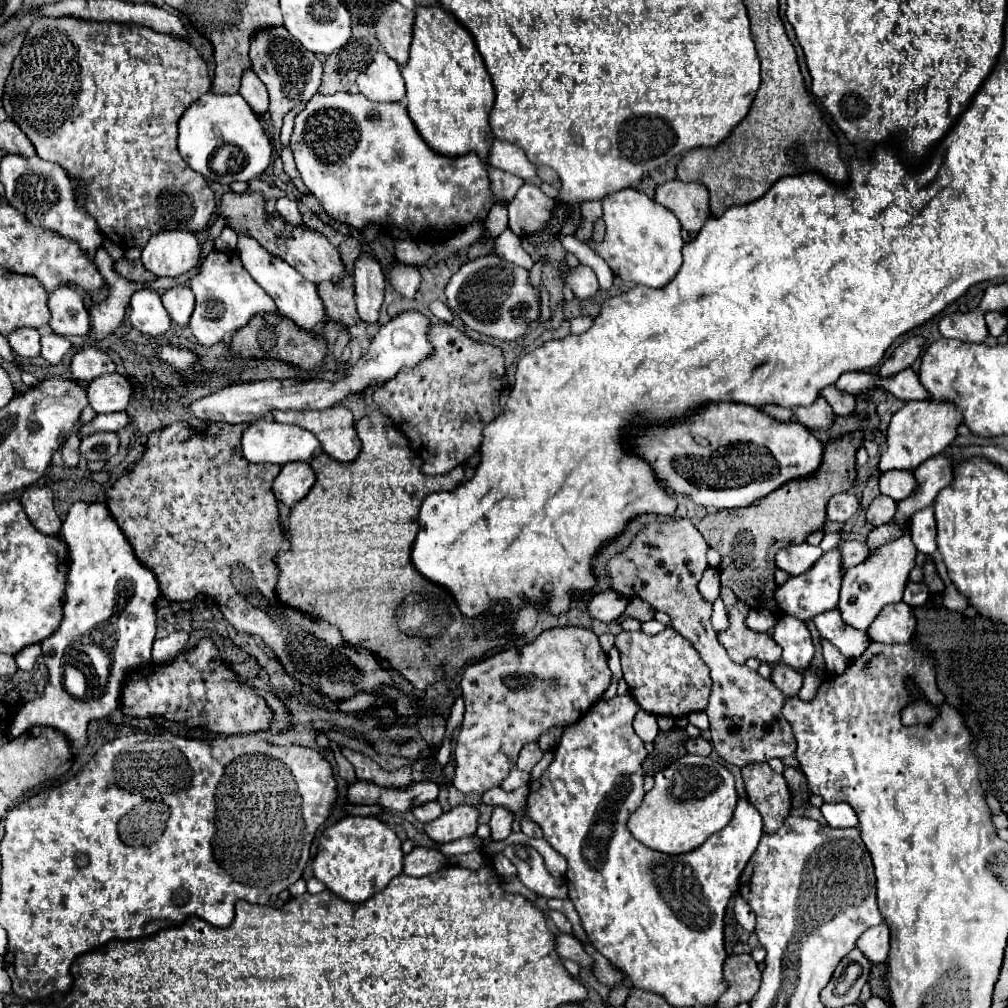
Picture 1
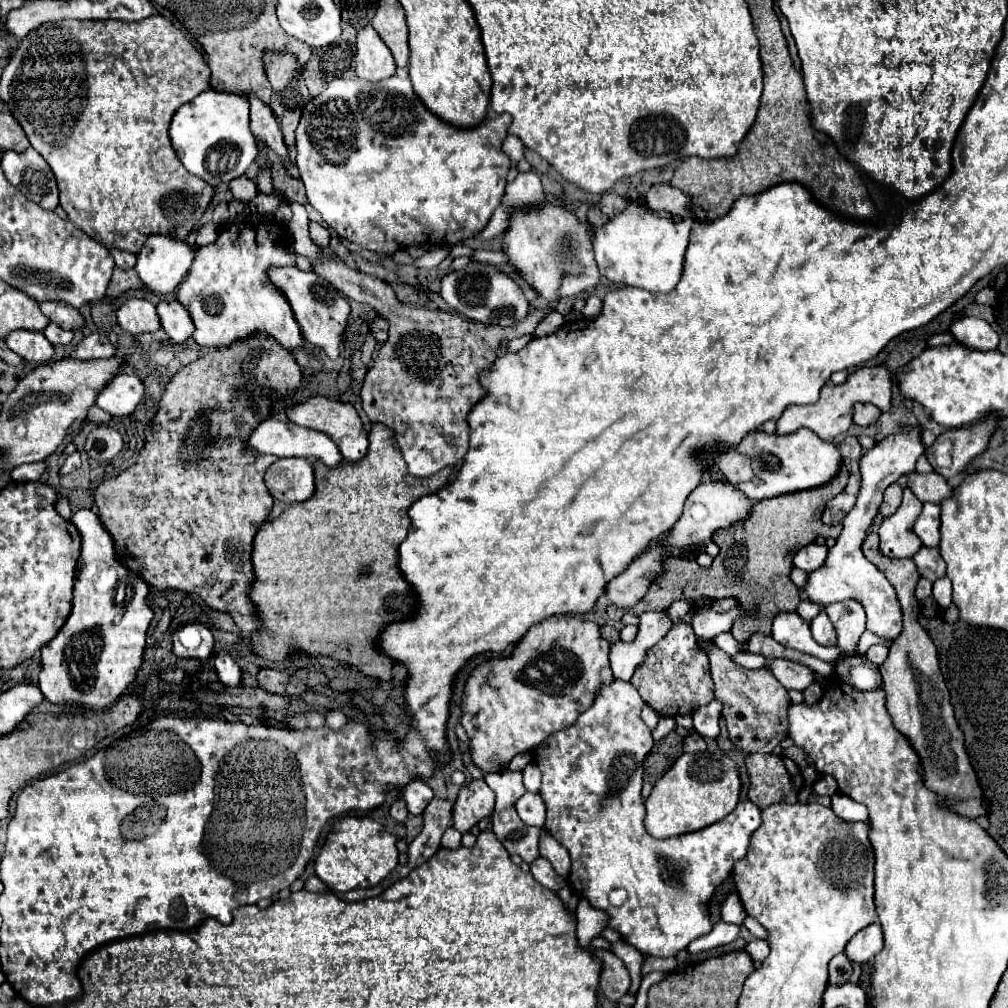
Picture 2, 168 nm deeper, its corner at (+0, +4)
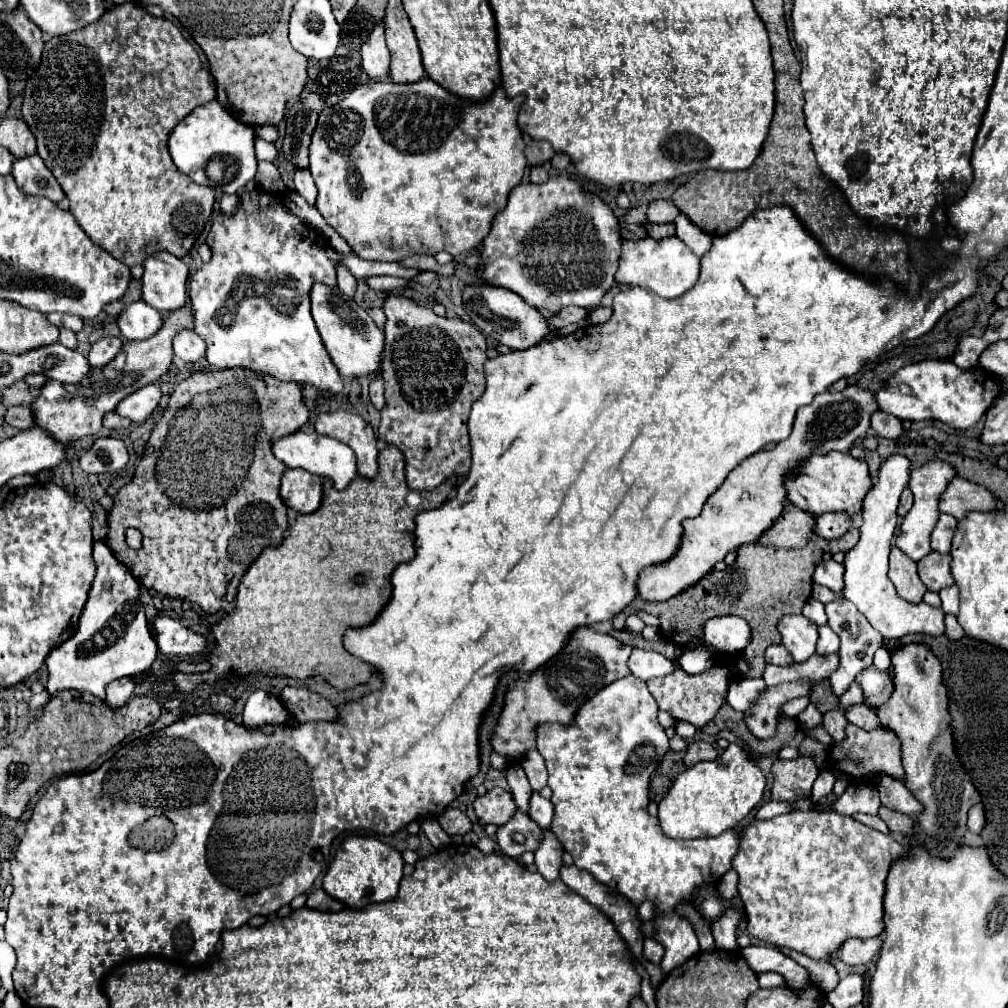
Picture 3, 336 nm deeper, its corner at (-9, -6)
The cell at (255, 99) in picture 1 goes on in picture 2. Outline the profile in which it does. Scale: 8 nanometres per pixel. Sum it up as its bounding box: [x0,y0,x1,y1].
[249,96,289,164]

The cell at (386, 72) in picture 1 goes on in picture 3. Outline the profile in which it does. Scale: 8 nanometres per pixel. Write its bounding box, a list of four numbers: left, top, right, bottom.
[362,24,390,80]

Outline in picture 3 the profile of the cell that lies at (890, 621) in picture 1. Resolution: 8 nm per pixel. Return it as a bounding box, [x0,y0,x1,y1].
[842,454,944,638]

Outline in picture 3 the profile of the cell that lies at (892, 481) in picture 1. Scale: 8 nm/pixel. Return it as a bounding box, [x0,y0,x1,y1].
[938,476,996,520]

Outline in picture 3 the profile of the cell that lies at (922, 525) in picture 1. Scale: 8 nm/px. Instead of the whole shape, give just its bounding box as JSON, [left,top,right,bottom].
[930,514,958,554]

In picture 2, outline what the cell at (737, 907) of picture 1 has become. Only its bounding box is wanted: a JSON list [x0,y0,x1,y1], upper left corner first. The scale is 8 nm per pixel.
[743,916,767,940]

